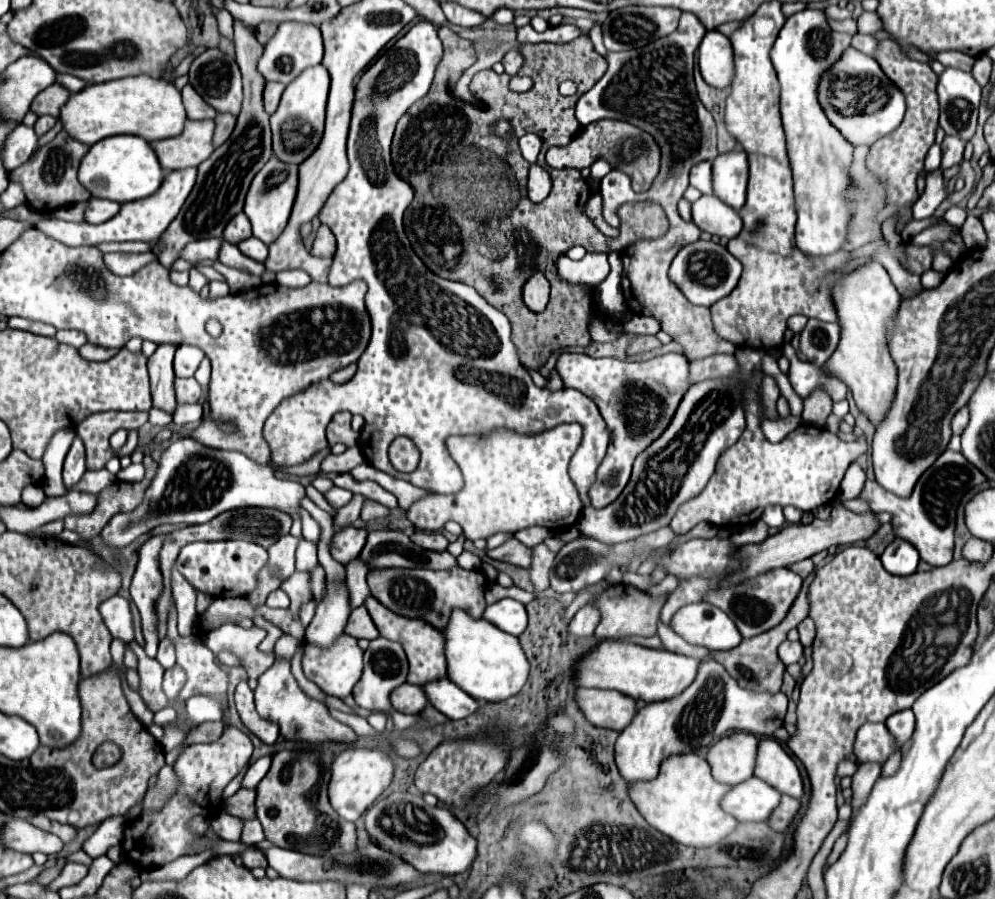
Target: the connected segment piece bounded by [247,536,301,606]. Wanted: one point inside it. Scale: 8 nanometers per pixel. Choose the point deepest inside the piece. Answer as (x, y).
(281, 563)

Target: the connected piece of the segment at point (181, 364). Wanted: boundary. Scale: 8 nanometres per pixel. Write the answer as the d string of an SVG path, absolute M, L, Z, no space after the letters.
M186 344L179 346L173 361L175 376L178 378L192 377L204 357L202 350L196 346Z

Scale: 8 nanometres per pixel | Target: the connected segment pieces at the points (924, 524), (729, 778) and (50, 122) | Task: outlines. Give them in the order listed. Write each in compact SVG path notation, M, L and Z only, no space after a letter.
M945 450L935 460L935 464L919 478L909 498L895 498L893 494L887 494L877 482L871 480L865 482L861 498L867 498L871 502L873 512L883 510L893 516L891 526L895 536L911 542L919 550L921 560L925 560L931 566L945 566L953 560L957 506L963 498L965 488L969 488L971 476L975 474L979 474L979 470L971 462L967 462L967 458L961 452Z
M735 732L721 738L707 752L713 776L723 784L739 784L753 776L759 752L759 738L747 732Z
M39 116L39 120L35 122L35 132L39 136L43 136L47 130L51 130L55 126L55 122L57 122L55 116Z

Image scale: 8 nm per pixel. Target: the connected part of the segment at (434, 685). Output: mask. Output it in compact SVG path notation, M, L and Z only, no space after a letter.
M443 678L439 682L429 682L429 686L423 686L423 690L427 694L429 704L435 706L449 720L467 718L479 708L479 702L471 698L467 692L463 692L449 678Z

